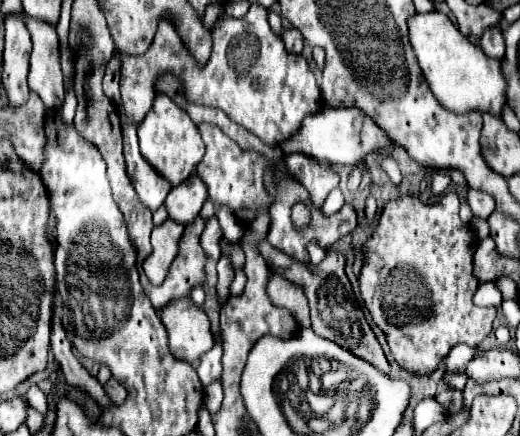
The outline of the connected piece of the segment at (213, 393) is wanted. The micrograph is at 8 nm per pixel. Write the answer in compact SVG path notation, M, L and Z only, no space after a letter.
M214 381L204 389L204 405L208 407L210 413L218 411L218 407L222 405L222 385L220 385L220 381Z

